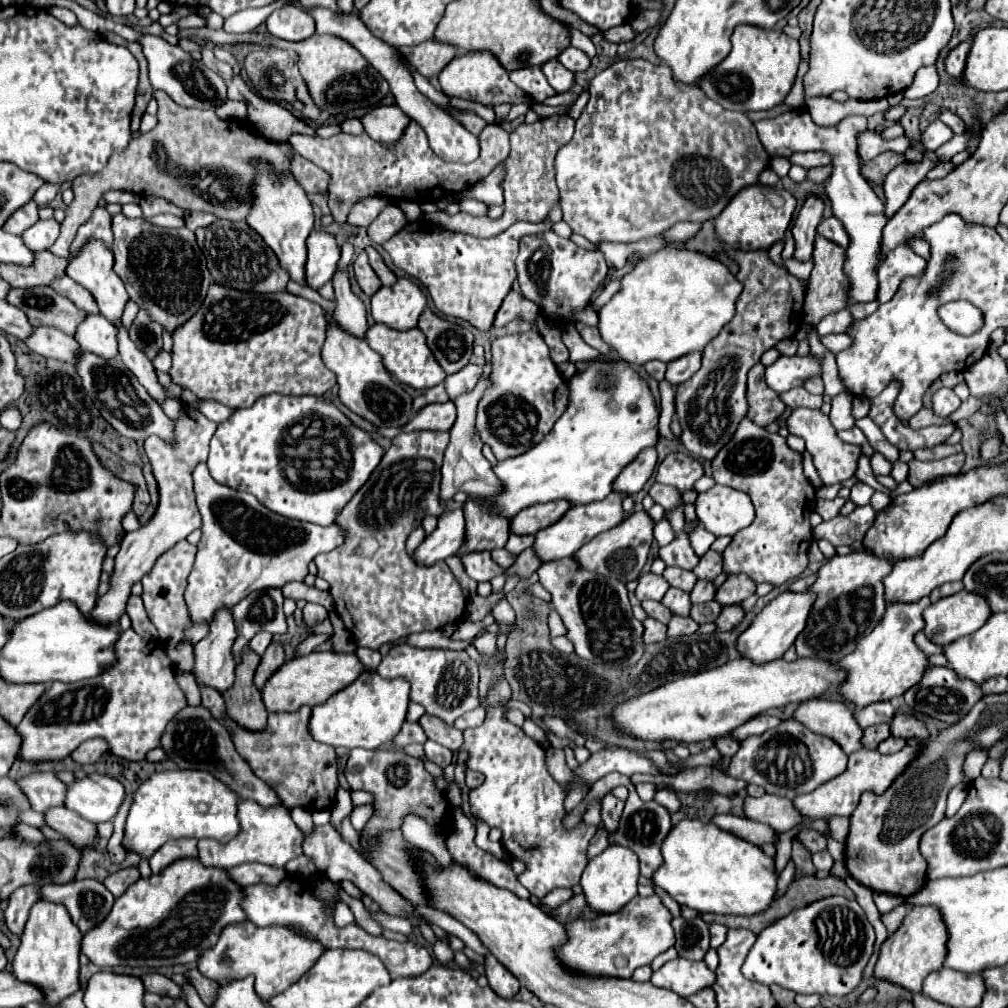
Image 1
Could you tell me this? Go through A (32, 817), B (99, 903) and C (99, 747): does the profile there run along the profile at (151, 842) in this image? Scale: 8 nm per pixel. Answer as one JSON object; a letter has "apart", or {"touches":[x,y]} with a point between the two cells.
{"A":"apart","B":"apart","C":"apart"}

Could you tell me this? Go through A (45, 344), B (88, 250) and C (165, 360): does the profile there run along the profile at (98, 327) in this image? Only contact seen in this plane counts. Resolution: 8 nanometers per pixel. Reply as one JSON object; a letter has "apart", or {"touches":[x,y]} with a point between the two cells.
{"A":{"touches":[76,341]},"B":{"touches":[105,317]},"C":"apart"}

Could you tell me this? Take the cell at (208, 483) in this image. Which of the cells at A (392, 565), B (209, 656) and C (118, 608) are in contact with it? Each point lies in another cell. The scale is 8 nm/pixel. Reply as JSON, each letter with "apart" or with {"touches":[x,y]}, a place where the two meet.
{"A":{"touches":[337,545]},"B":{"touches":[216,612]},"C":{"touches":[195,495]}}

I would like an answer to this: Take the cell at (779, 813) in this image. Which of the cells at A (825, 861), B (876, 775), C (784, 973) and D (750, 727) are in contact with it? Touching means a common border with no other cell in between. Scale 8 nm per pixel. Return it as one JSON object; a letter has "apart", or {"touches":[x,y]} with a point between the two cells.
{"A":"apart","B":{"touches":[798,810]},"C":"apart","D":"apart"}

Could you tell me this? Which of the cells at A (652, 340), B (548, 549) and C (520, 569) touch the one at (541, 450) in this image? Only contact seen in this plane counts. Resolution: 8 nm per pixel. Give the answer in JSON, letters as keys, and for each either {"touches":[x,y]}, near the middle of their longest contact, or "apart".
{"A":{"touches":[627,362]},"B":{"touches":[593,501]},"C":"apart"}

